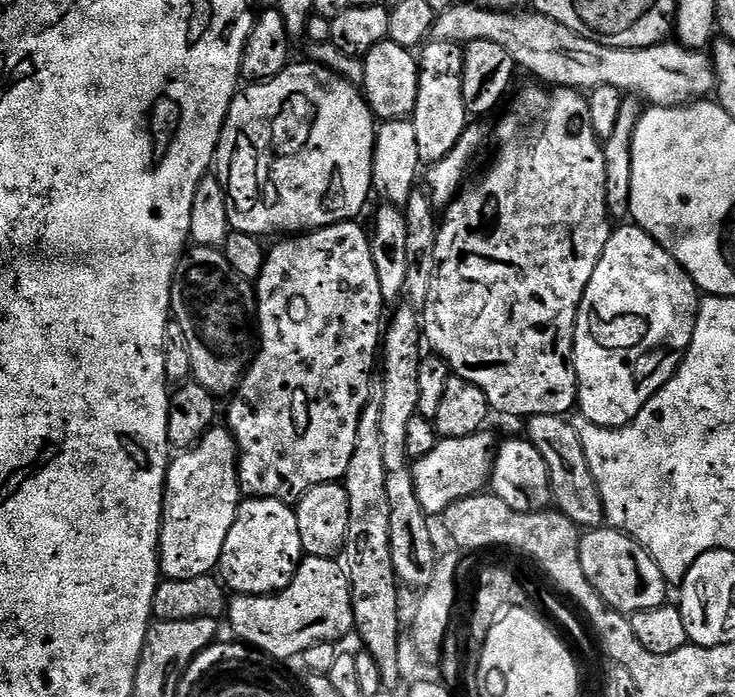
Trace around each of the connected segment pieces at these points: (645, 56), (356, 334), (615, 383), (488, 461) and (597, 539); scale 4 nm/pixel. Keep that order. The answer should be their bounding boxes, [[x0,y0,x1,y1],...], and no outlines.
[[431,2,716,108],[226,220,386,502],[572,222,702,428],[412,430,498,518],[580,526,670,614]]

